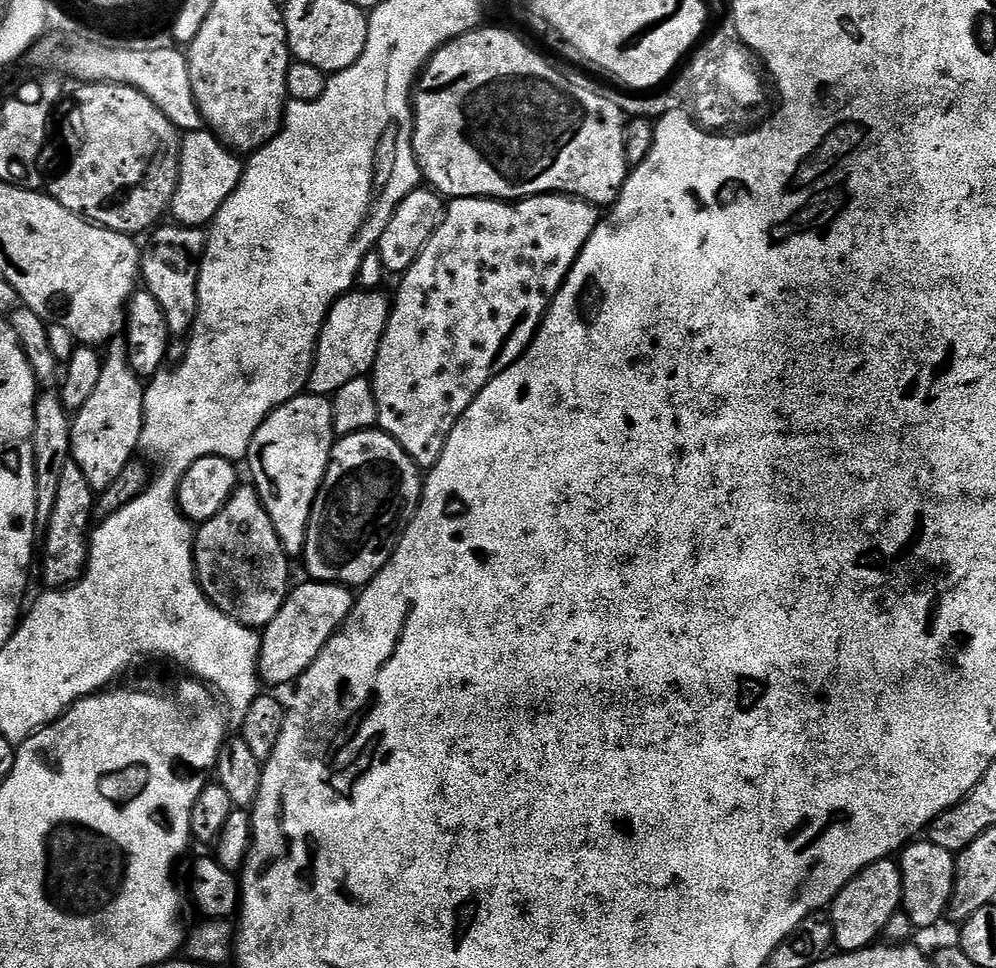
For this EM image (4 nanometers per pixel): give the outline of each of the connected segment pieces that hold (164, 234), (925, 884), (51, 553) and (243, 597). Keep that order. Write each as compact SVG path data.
M168 222L157 227L148 238L148 245L143 245L140 254L143 287L150 294L154 294L158 306L162 306L162 314L166 314L169 337L187 337L196 322L200 281L200 265L197 258L204 255L205 233L199 228L185 228L183 224Z
M920 838L899 853L898 869L902 911L908 916L913 929L928 928L938 923L940 916L942 920L948 901L952 899L952 879L956 876L953 853L942 850L942 846L934 846L927 838Z
M73 460L66 462L62 473L62 479L58 486L58 499L54 501L54 510L50 514L50 522L46 525L45 534L42 536L42 548L44 544L44 561L40 564L40 572L49 589L59 590L67 588L69 584L77 584L84 577L84 570L88 566L88 546L90 543L90 525L94 520L94 493L90 482L86 482L86 474L82 474L82 466L78 466Z
M237 487L230 502L214 518L195 529L192 556L196 560L196 580L208 601L234 622L263 630L288 600L290 557L284 553L262 498L255 487L247 487Z

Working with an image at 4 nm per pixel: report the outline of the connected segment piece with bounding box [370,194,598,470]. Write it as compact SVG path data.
M563 194L530 196L515 202L462 196L447 205L442 222L416 263L399 277L400 293L396 300L394 296L376 365L370 373L378 402L379 431L393 436L417 468L435 466L442 458L450 430L466 414L470 402L493 376L524 355L544 321L550 301L596 229L596 212L585 200Z

